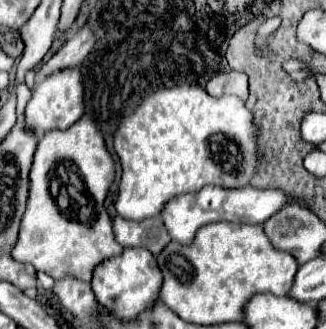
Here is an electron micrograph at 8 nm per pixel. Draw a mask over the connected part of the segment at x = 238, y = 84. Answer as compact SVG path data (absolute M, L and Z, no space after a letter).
M222 72L216 74L208 82L208 92L212 96L222 96L222 94L236 94L240 98L248 98L248 76L244 72Z

